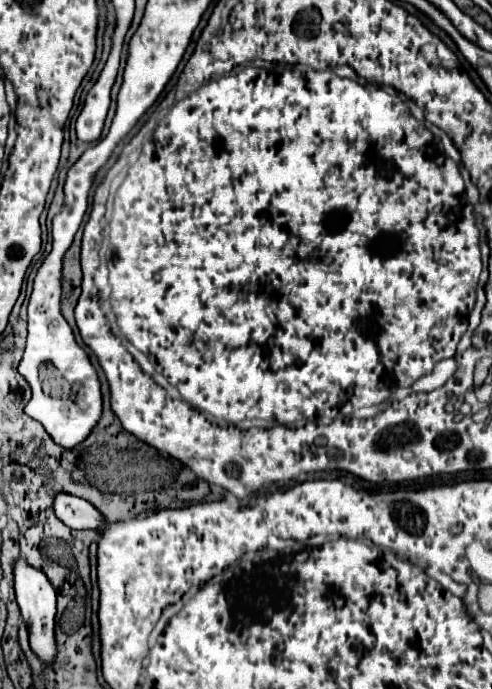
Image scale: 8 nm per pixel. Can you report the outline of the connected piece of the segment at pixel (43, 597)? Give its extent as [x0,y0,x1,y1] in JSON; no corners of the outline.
[13,556,55,662]

